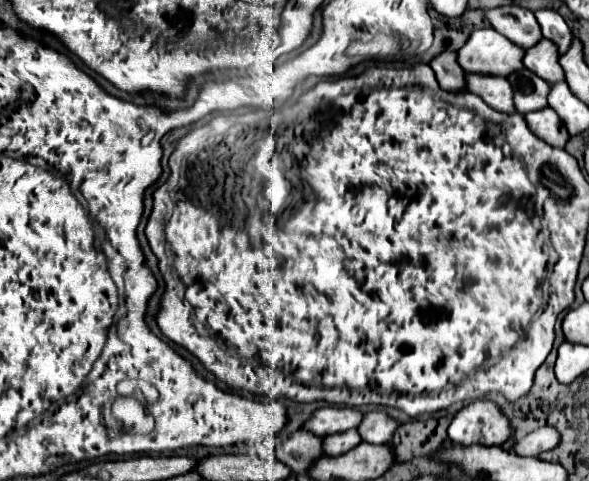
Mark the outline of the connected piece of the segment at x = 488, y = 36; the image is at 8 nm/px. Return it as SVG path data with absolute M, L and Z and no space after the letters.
M479 28L457 50L457 62L463 70L495 76L509 76L523 68L523 48L507 40L493 28Z

